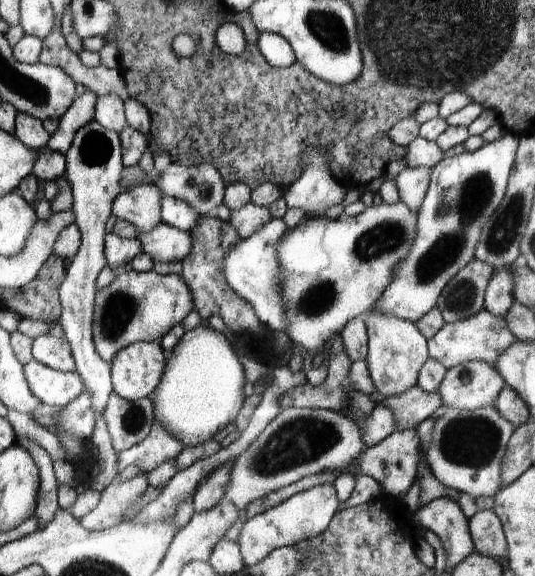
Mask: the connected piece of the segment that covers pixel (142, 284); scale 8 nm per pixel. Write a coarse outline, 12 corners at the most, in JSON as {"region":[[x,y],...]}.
{"region":[[106,235],[113,282],[95,295],[92,341],[111,364],[194,311],[181,274],[128,270],[137,239]]}

